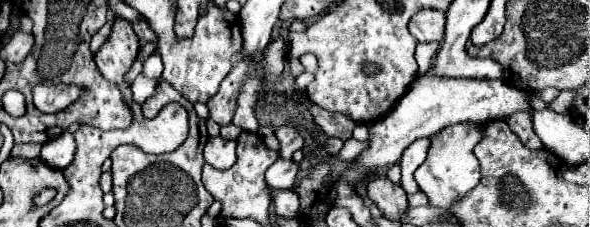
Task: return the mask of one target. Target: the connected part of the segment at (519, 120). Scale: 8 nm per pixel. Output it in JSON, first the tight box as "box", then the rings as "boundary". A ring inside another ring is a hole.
{"box":[507,112,543,150],"boundary":[[[515,112],[511,118],[507,118],[507,124],[509,128],[519,136],[519,140],[531,148],[531,150],[541,150],[543,144],[541,140],[537,138],[537,134],[533,132],[533,126],[531,126],[531,116],[527,112]]]}

